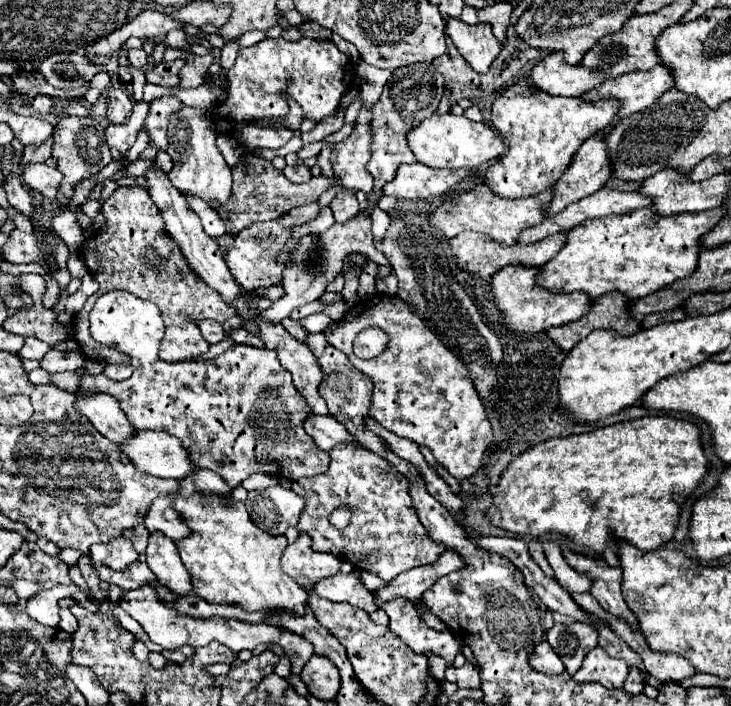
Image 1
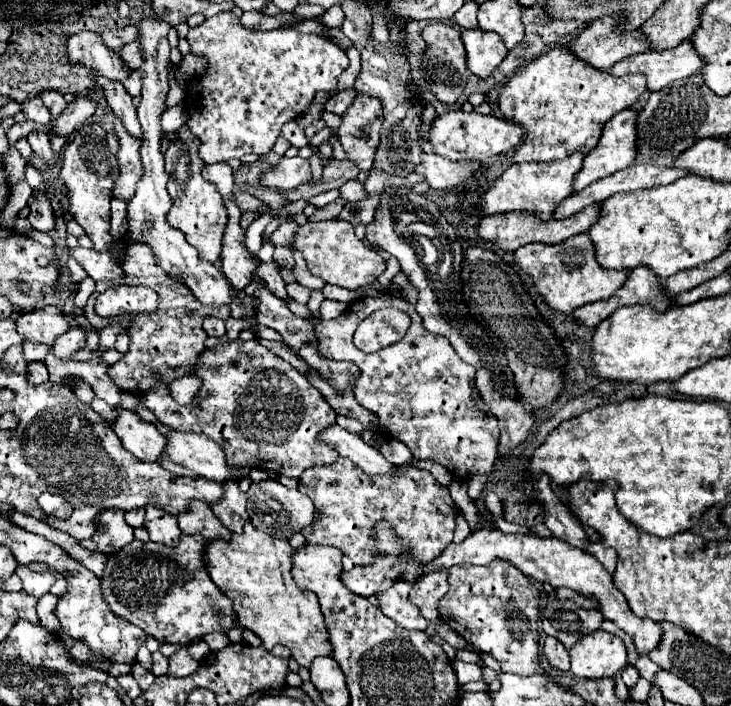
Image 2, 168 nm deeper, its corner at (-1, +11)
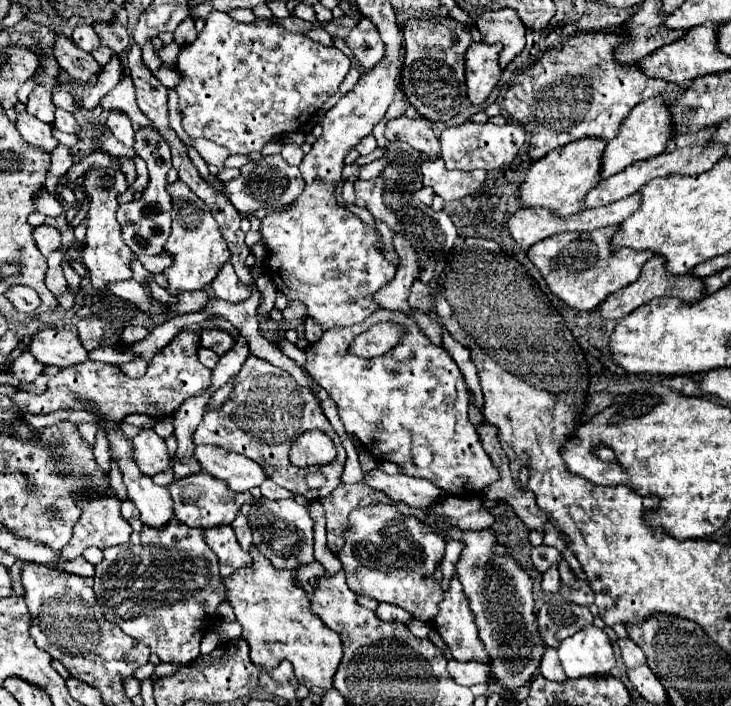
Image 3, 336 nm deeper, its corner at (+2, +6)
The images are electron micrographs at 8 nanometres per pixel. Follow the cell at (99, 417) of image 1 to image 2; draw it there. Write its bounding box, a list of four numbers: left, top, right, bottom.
[112,410,166,462]

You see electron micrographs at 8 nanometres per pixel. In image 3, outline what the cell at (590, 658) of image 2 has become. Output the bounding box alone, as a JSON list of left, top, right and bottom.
[557,625,617,679]

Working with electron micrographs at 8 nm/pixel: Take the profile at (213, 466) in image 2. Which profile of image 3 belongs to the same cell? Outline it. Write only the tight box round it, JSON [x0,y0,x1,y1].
[193,445,267,491]

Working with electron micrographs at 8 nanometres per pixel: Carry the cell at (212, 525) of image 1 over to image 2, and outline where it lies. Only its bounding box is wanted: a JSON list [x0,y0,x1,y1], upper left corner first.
[204,522,334,668]

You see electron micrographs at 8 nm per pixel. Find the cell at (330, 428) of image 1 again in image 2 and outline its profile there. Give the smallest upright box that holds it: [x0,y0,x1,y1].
[320,424,396,476]

